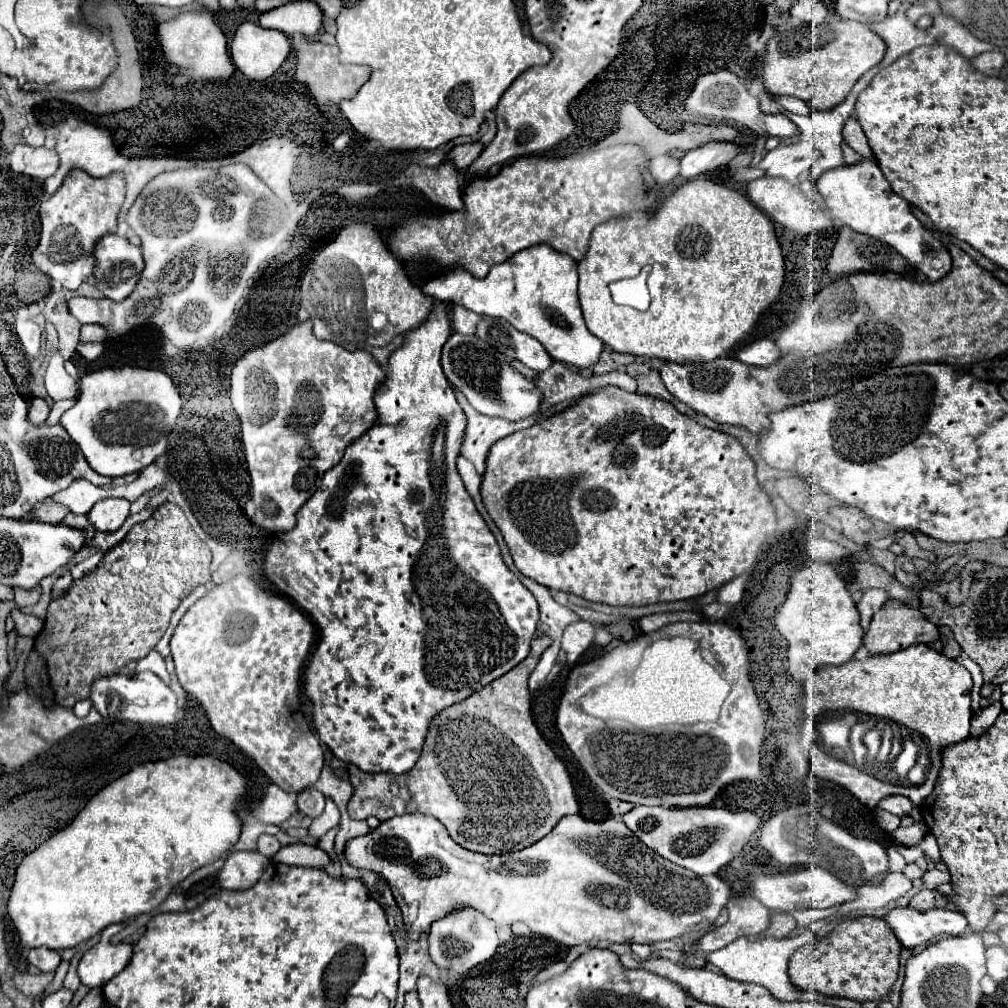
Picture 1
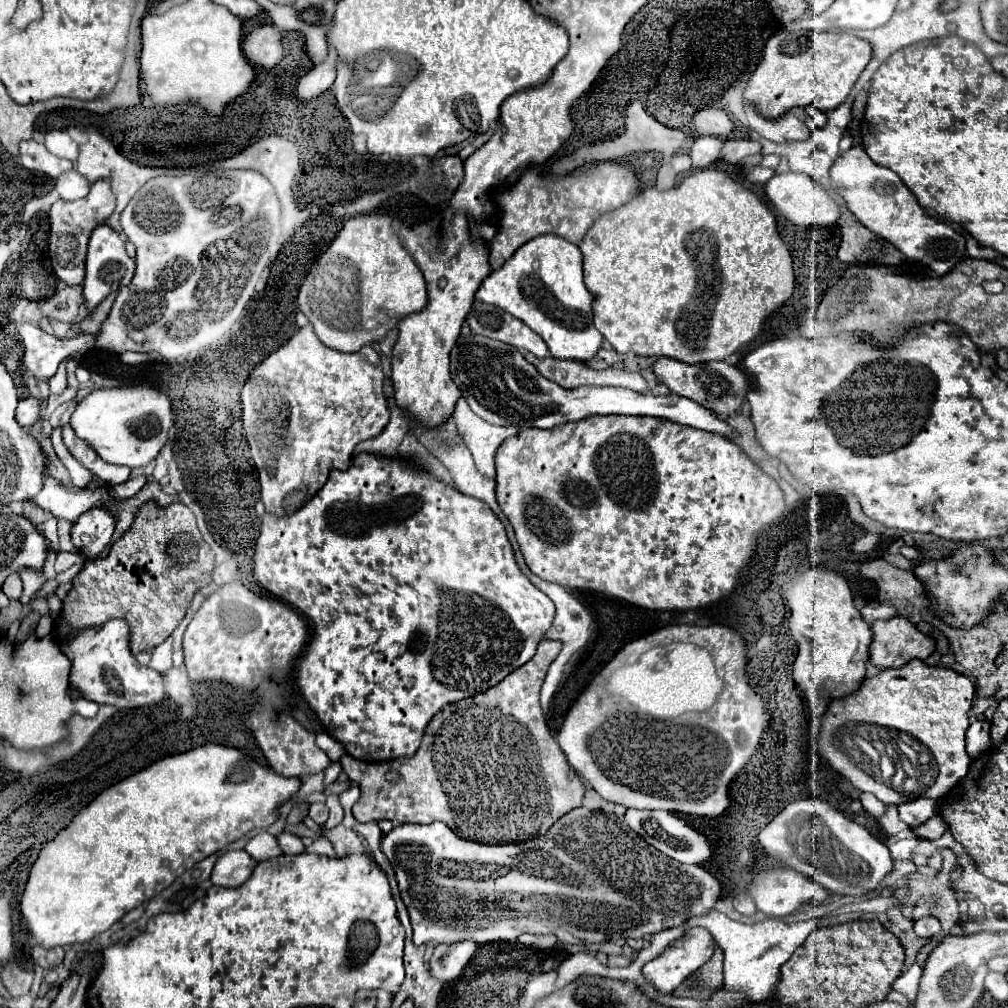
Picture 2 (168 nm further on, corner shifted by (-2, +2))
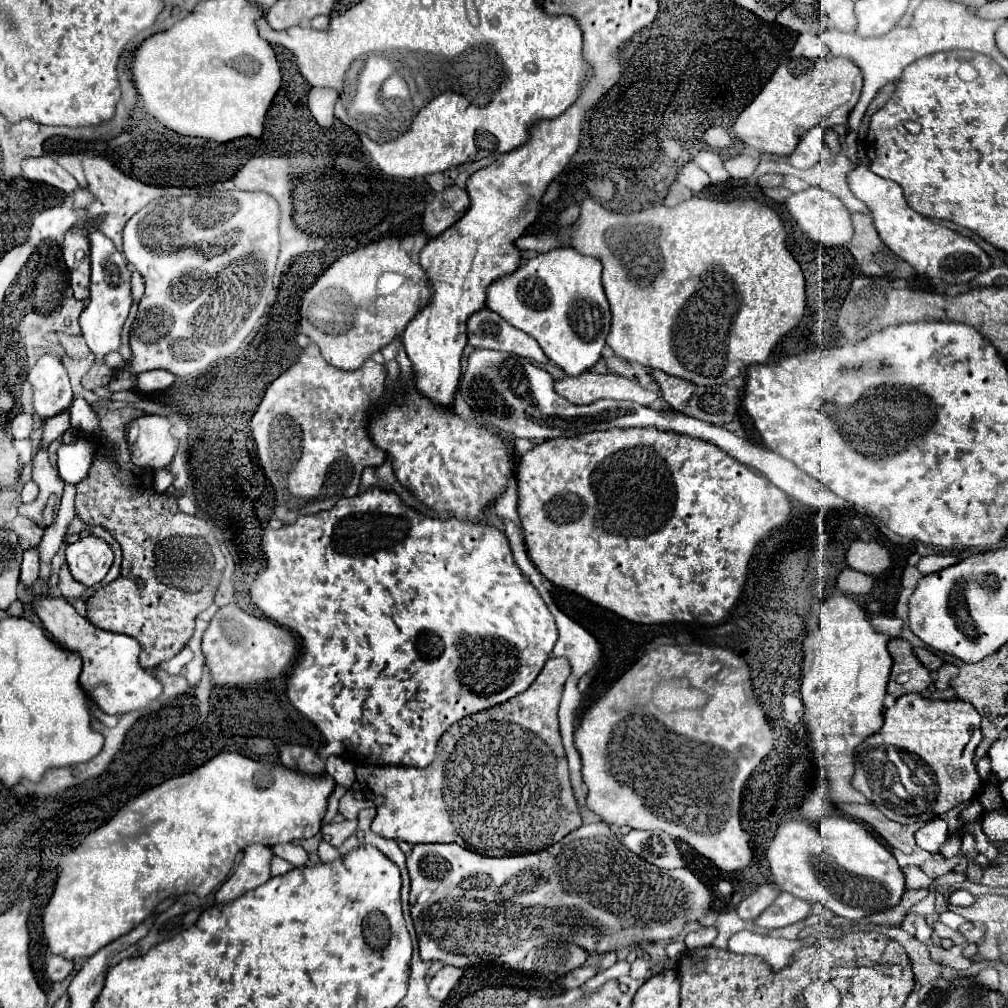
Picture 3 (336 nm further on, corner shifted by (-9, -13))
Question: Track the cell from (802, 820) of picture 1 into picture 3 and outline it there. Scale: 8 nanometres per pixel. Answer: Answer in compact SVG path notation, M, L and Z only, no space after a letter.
M826 816L820 824L808 820L784 822L766 850L766 860L780 890L818 902L848 920L892 908L904 892L904 874L892 852L846 816Z

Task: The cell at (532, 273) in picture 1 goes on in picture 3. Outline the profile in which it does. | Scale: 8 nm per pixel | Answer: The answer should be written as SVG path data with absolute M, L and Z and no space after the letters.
M554 248L550 252L536 254L526 264L522 264L514 274L494 282L486 292L488 294L486 306L492 312L500 314L514 328L530 334L540 344L544 354L554 364L558 364L568 376L578 376L598 362L600 352L606 346L604 336L608 334L610 328L610 308L604 296L600 274L602 264L596 258L584 256L574 248Z

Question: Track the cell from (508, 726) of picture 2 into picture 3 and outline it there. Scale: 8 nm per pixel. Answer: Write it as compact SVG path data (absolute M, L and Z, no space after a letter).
M548 658L548 662L544 664L542 672L538 674L538 678L516 698L506 700L504 704L498 704L490 710L472 714L468 718L462 718L460 722L452 724L448 728L448 732L442 734L442 738L438 740L438 758L422 770L414 770L414 768L406 768L406 766L356 766L356 780L360 784L362 794L372 800L376 804L376 816L372 820L372 832L384 838L392 838L392 840L404 840L408 844L420 844L420 842L454 842L460 844L466 850L472 850L476 854L484 854L484 856L512 856L512 854L530 854L530 852L540 852L546 850L548 846L556 844L558 840L562 840L568 832L576 830L578 826L582 826L582 816L580 816L580 808L576 804L574 798L574 790L568 778L568 764L566 764L566 754L562 748L562 740L560 740L560 732L558 732L558 704L562 698L562 688L566 678L570 676L570 664L566 658Z

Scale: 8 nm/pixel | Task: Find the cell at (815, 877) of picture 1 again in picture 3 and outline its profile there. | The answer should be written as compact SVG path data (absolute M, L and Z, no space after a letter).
M780 892L778 898L756 918L756 924L768 930L784 928L806 920L814 912L814 906L806 900L792 896L790 892Z

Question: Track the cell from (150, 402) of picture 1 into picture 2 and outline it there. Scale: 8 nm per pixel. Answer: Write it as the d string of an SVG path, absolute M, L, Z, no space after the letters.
M125 385L93 391L71 415L71 427L75 433L91 443L103 461L127 467L145 467L151 463L163 449L171 425L173 409L169 397L149 385Z

